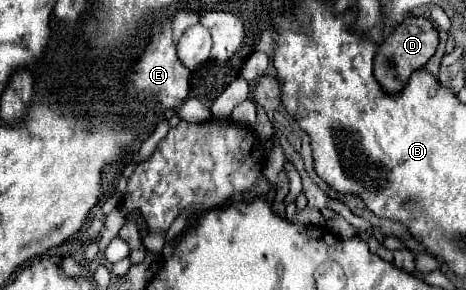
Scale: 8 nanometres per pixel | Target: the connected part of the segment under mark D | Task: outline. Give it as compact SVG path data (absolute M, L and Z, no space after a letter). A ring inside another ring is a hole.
M407 17L407 21L403 21L403 25L397 25L395 31L385 39L385 43L379 47L377 55L375 55L375 79L377 83L387 91L387 93L401 93L409 81L409 77L423 69L427 65L427 61L435 55L439 37L437 31L433 29L431 21L423 19L423 17Z

